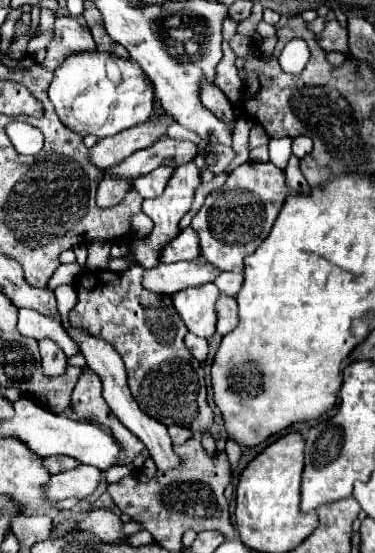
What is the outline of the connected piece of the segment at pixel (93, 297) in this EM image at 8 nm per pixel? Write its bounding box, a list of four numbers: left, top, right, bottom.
[70,266,212,434]

